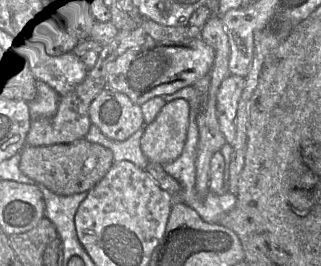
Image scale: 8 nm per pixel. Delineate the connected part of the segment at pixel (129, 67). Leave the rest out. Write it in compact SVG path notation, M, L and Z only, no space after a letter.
M201 38L183 41L149 40L141 47L127 50L106 66L106 86L126 94L142 105L156 96L172 94L195 85L213 66L215 52Z

